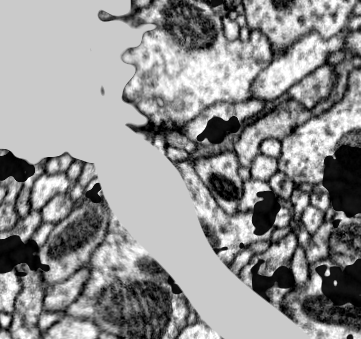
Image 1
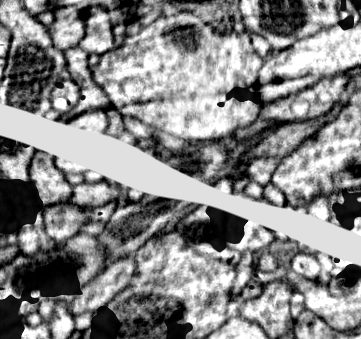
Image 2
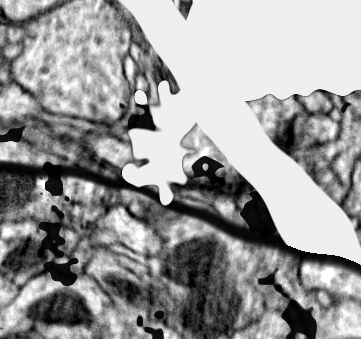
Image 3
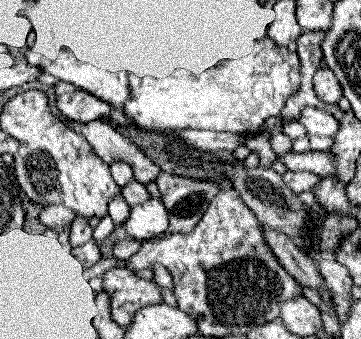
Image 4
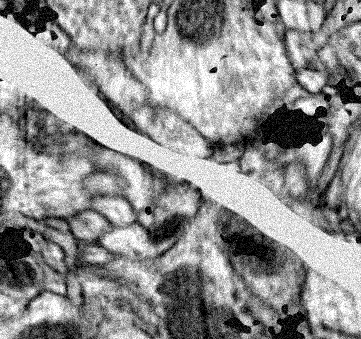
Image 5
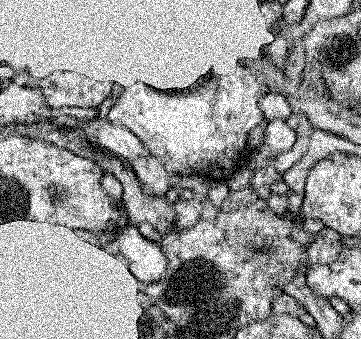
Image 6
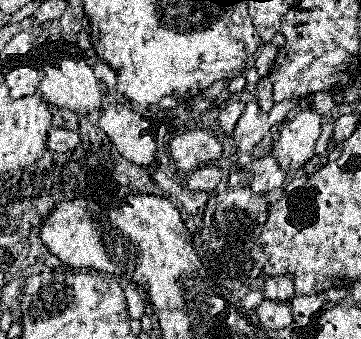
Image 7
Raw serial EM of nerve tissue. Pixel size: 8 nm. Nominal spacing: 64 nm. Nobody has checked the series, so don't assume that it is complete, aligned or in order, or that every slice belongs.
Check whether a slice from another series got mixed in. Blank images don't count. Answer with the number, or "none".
7

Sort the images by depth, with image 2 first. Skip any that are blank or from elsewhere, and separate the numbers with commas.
2, 4, 1, 5, 3, 6

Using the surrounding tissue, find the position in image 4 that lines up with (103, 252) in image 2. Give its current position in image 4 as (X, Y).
(280, 213)

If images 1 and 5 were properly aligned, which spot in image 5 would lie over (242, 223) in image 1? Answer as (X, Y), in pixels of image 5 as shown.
(139, 264)

